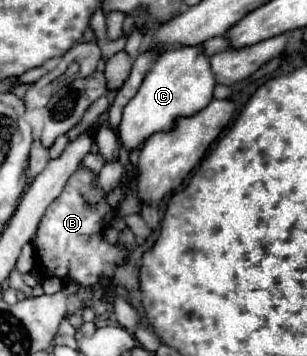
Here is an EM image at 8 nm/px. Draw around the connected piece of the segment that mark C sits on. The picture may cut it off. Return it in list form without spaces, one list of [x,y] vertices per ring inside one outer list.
[[[174,46],[162,50],[136,96],[124,106],[122,122],[118,126],[122,144],[128,150],[136,150],[142,146],[142,138],[146,138],[146,134],[154,134],[154,130],[166,130],[166,126],[170,126],[170,122],[182,114],[194,114],[194,110],[202,110],[202,106],[212,100],[214,84],[210,58],[204,54],[202,46]]]

